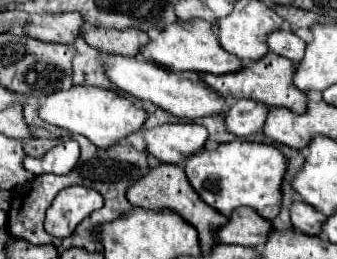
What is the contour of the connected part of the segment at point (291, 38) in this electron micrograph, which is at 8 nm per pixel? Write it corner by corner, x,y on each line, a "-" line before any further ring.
276,30
266,38
268,50
284,56
288,60
292,60
294,64
298,64
298,60
302,60
302,52
306,48
304,40
300,40
296,34
292,34
290,30

